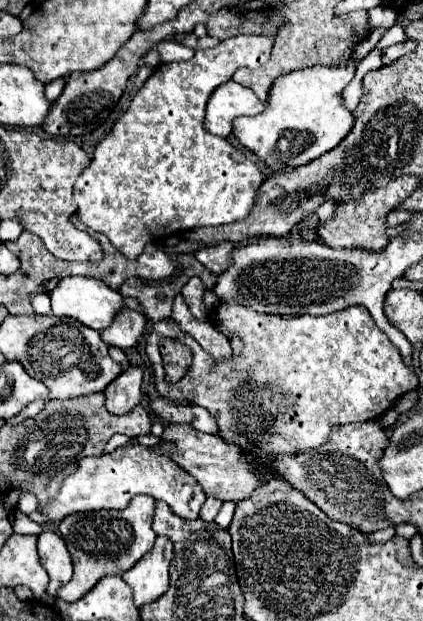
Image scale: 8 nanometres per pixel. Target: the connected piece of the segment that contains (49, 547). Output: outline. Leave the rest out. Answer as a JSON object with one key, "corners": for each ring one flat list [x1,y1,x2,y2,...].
{"corners":[[44,529,38,537,38,555,40,555,40,563,50,575,48,593,56,597,58,587,66,585,72,579,72,561,66,543,56,531]]}

